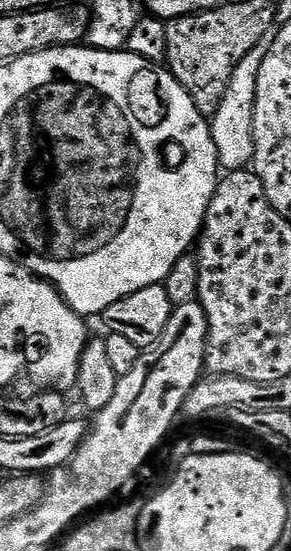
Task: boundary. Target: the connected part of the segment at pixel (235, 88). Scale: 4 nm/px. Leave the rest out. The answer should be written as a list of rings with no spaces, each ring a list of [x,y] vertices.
[[[268,33],[236,64],[232,72],[232,80],[224,92],[224,100],[220,100],[220,108],[210,122],[210,131],[216,144],[218,164],[223,171],[247,169],[254,160],[254,109],[256,108],[256,80],[260,76],[260,64],[264,64],[264,56],[274,43],[274,34]]]

